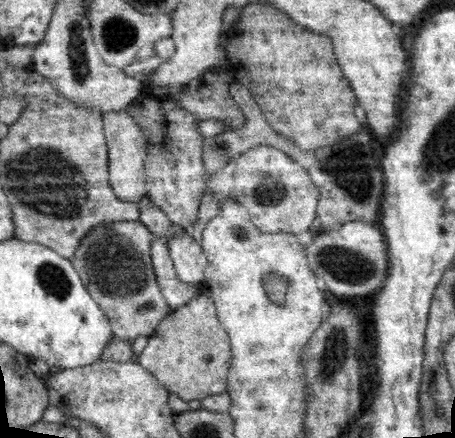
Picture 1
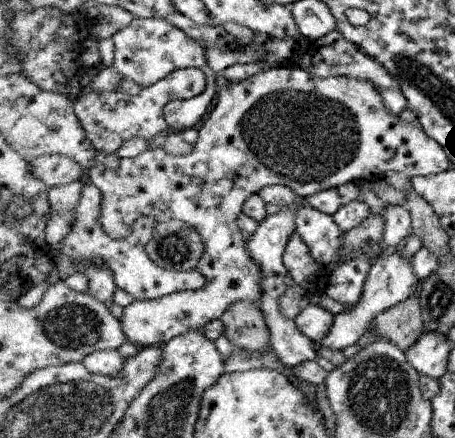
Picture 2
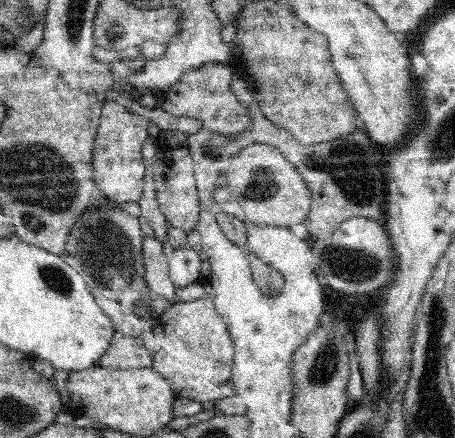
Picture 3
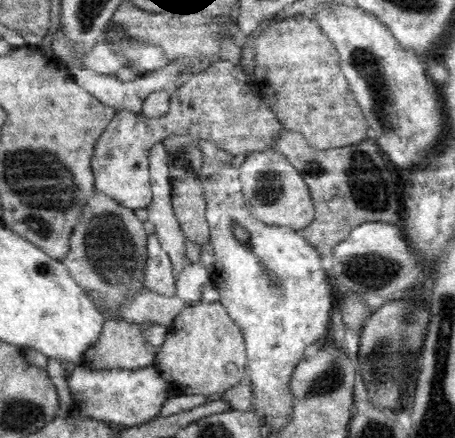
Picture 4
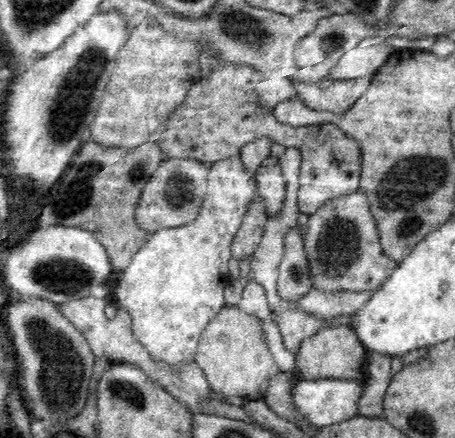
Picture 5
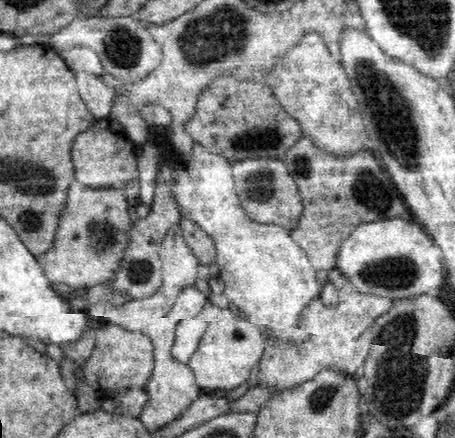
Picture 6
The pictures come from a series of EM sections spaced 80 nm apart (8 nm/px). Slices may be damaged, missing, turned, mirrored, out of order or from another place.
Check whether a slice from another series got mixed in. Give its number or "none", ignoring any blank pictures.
2

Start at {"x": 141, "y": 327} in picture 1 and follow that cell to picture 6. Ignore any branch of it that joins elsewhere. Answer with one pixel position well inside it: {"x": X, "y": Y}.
{"x": 94, "y": 229}

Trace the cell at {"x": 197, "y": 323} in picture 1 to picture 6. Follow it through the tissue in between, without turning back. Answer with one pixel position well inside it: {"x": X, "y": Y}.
{"x": 234, "y": 343}

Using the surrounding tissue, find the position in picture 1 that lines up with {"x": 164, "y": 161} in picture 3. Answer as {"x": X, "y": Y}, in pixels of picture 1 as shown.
{"x": 170, "y": 165}

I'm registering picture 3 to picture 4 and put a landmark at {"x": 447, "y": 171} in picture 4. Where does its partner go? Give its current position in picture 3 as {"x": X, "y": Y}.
{"x": 441, "y": 167}

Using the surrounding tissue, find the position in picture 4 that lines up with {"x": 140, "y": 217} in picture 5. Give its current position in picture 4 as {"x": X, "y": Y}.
{"x": 307, "y": 213}

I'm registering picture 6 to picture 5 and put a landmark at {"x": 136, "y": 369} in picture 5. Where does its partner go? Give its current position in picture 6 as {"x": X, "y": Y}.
{"x": 320, "y": 366}

